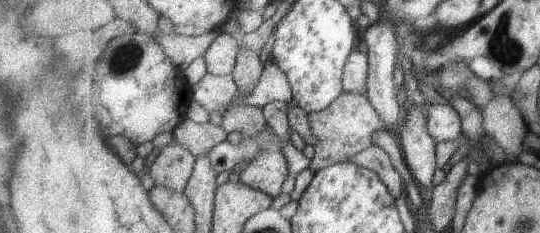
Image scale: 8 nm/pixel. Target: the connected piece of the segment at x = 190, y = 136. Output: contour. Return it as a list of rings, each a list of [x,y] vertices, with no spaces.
[[[187,118],[173,131],[173,136],[175,141],[190,148],[196,157],[205,157],[214,146],[226,141],[228,132],[220,125],[194,123]]]

